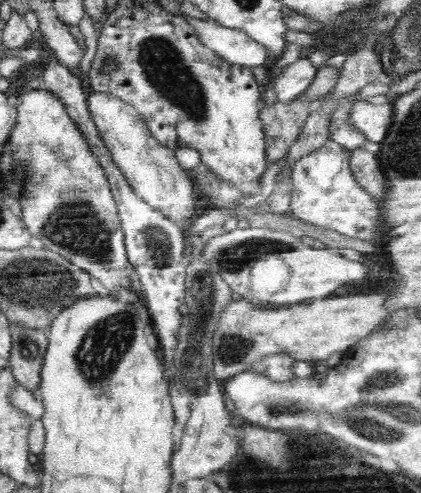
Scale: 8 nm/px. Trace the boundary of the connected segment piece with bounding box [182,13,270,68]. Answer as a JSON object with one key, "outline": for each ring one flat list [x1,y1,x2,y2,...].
{"outline":[[185,13,182,17,192,25,192,32,198,41,226,62,251,68,264,65,270,57,266,48,243,30,228,28,209,19,190,17]]}

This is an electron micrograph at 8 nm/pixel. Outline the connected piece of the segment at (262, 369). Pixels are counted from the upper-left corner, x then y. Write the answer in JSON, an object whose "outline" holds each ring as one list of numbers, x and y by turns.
{"outline":[[278,352,278,354,268,354,265,358,257,360,245,372,252,372,255,375,270,378,276,383,294,382,298,380,294,373,296,364,293,354]]}

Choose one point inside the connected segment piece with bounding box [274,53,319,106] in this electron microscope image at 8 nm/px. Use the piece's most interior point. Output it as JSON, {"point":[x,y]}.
{"point":[296,78]}

